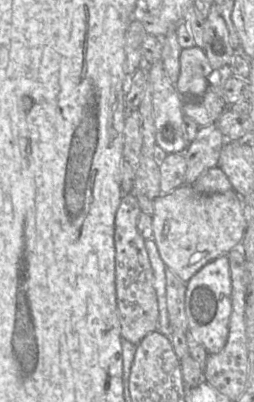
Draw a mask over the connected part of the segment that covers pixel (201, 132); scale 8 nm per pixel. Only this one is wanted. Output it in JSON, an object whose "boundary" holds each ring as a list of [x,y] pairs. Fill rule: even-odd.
{"boundary":[[[215,123],[201,126],[199,128],[196,137],[189,143],[186,150],[184,151],[184,157],[186,161],[185,182],[187,185],[193,185],[205,170],[218,165],[223,144],[224,136]]]}

